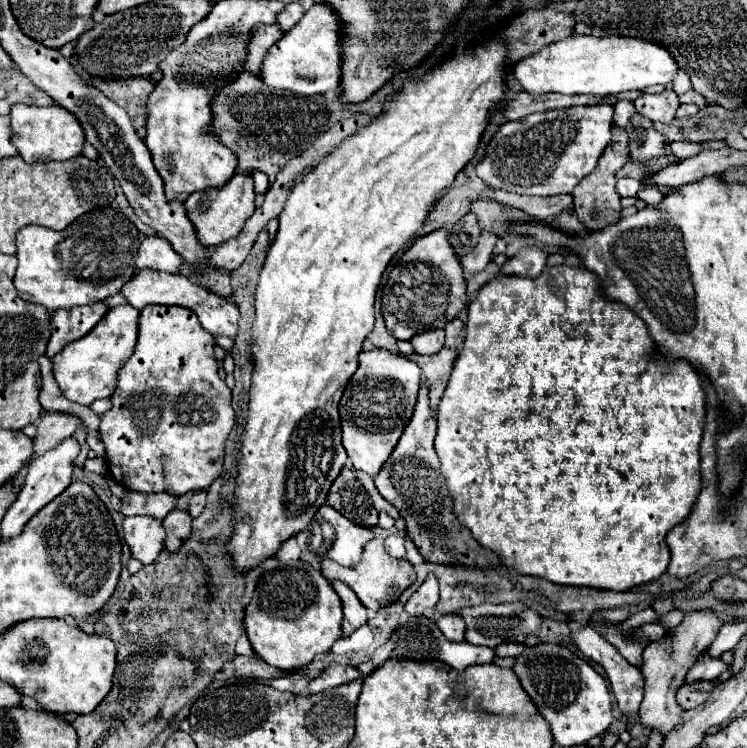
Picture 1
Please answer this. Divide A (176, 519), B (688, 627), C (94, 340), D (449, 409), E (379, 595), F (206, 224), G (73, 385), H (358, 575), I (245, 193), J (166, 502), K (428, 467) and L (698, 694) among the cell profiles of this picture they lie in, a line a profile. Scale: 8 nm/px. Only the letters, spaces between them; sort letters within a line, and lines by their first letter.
A
B
C G
D
E H
F I
J
K
L

